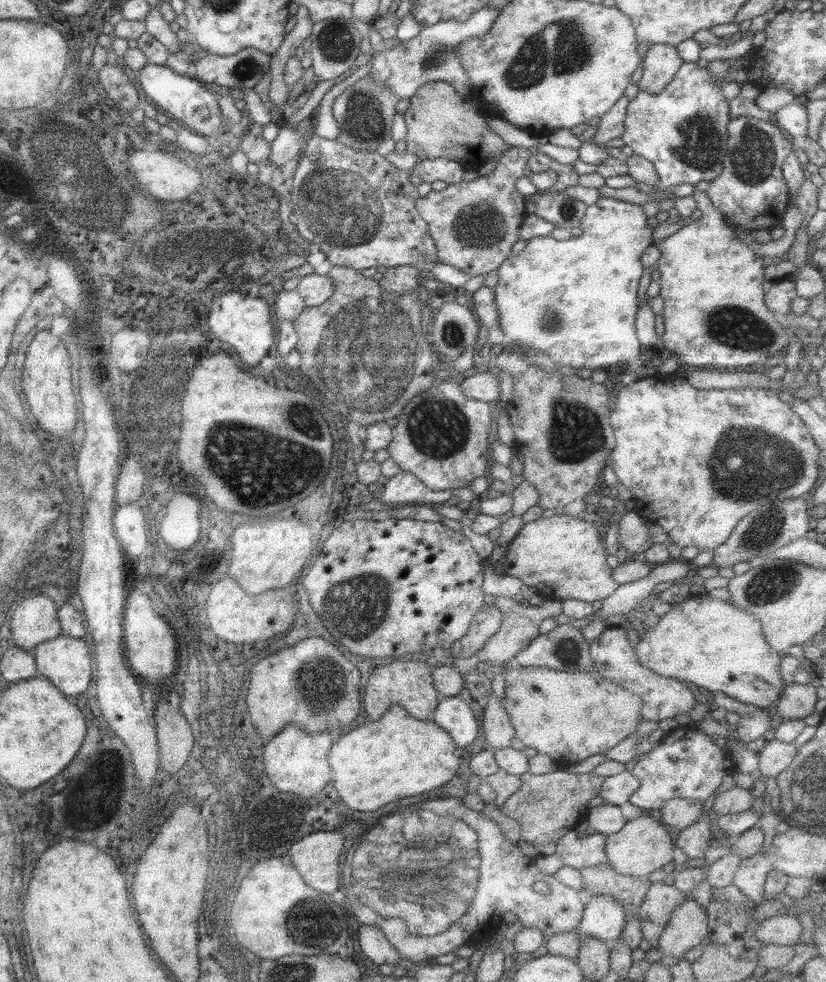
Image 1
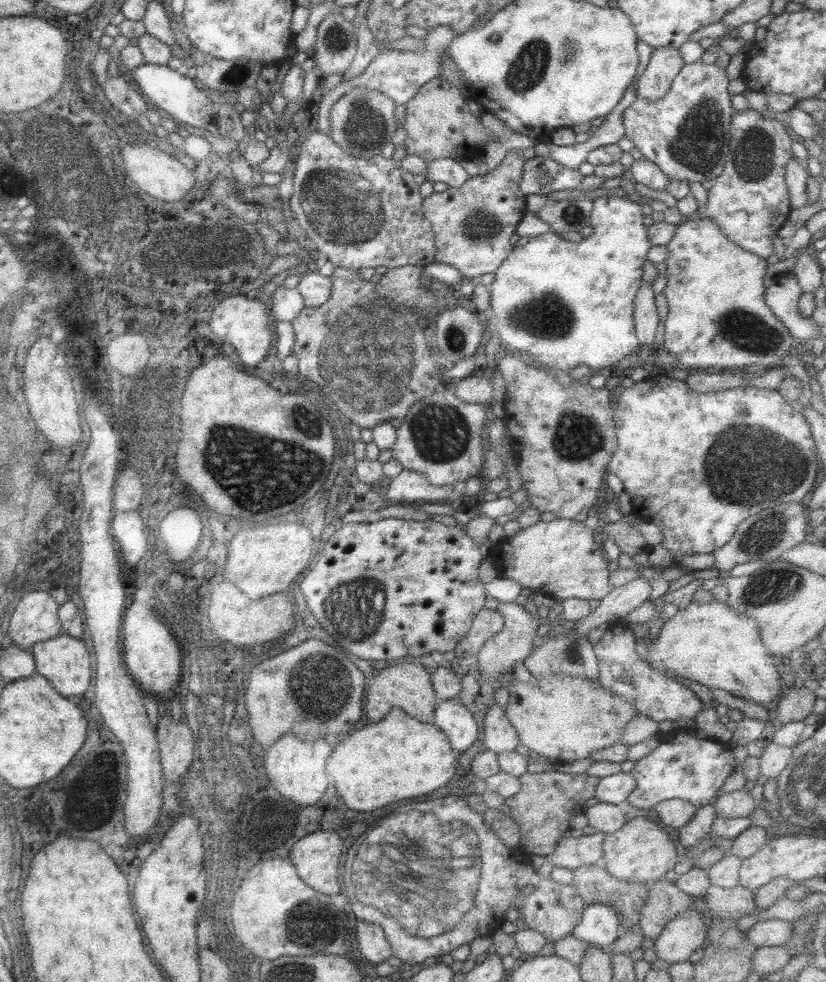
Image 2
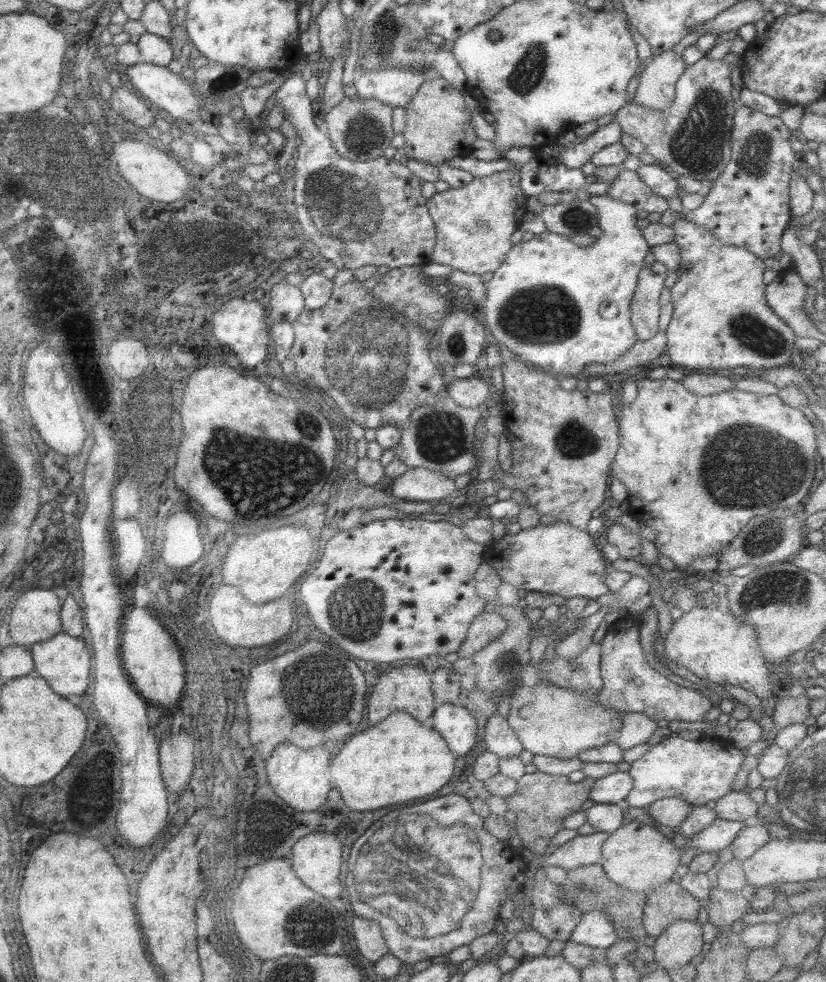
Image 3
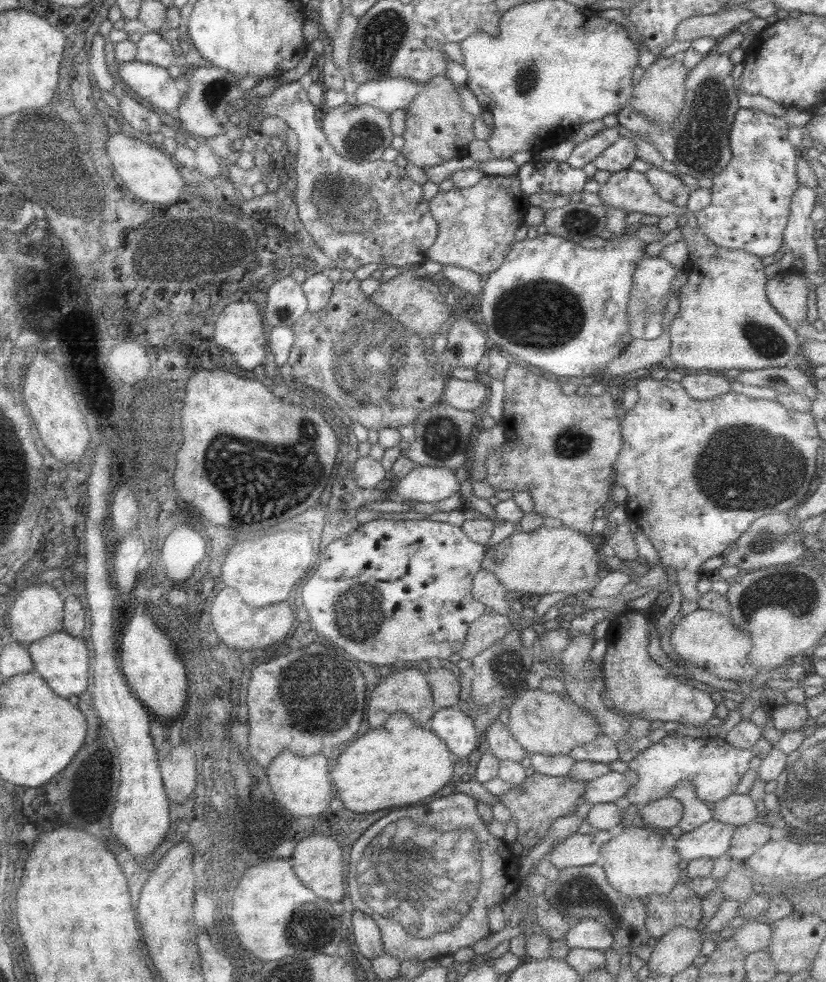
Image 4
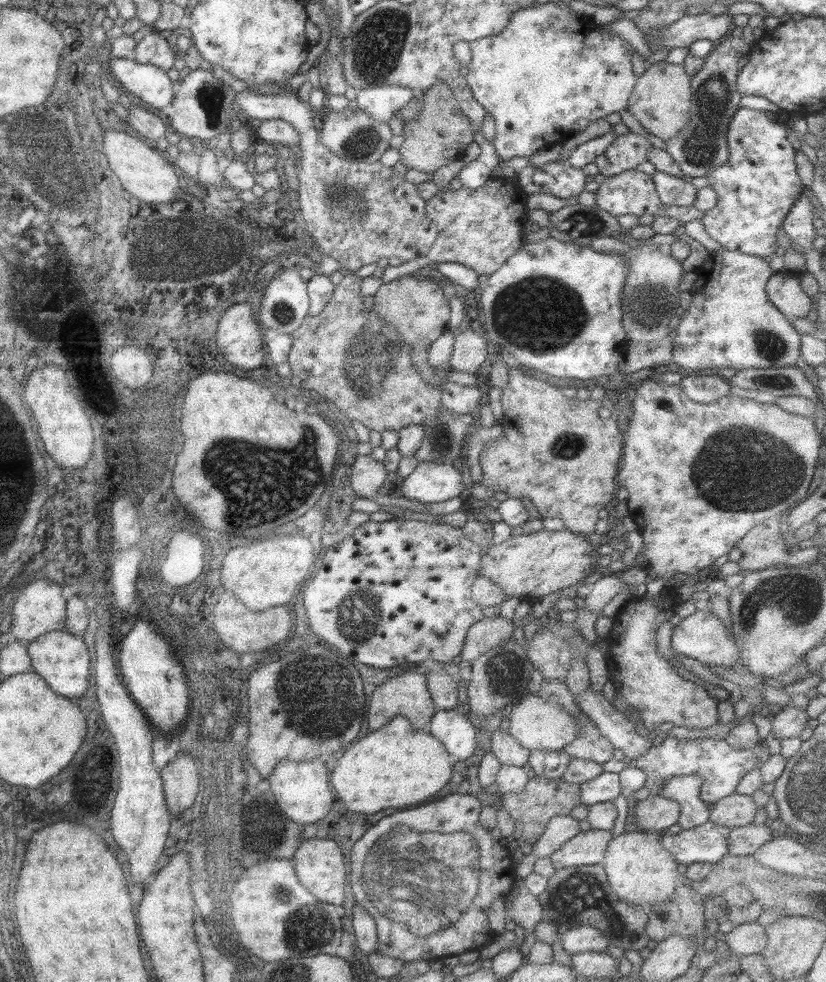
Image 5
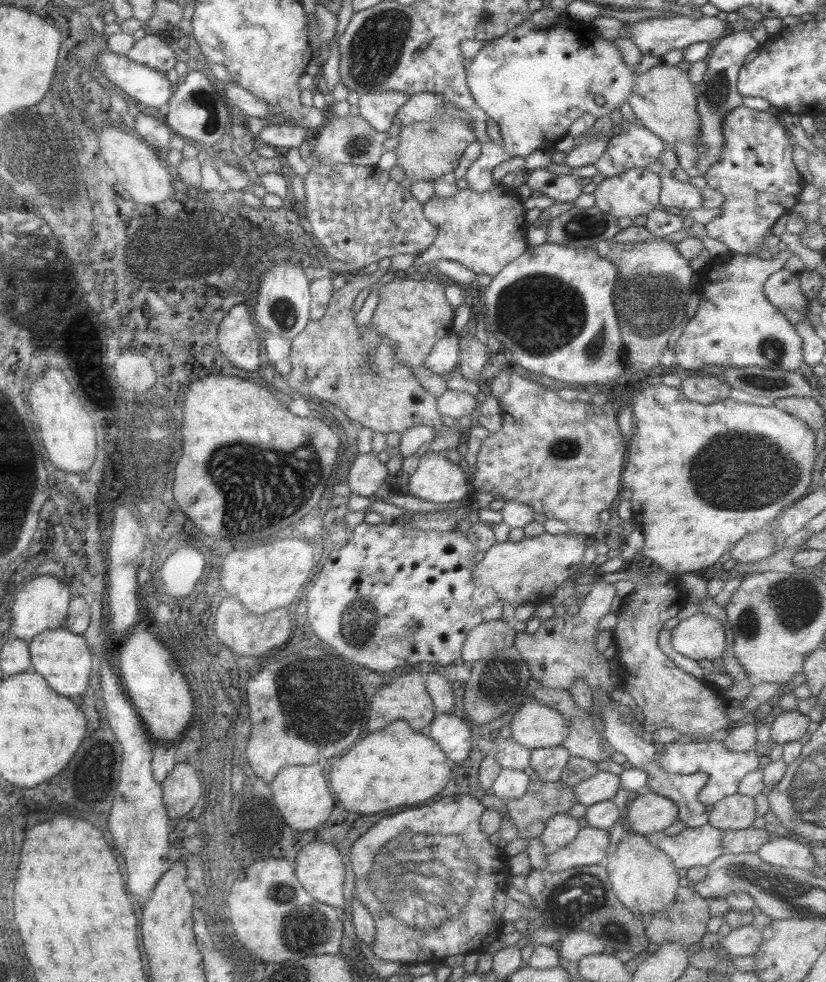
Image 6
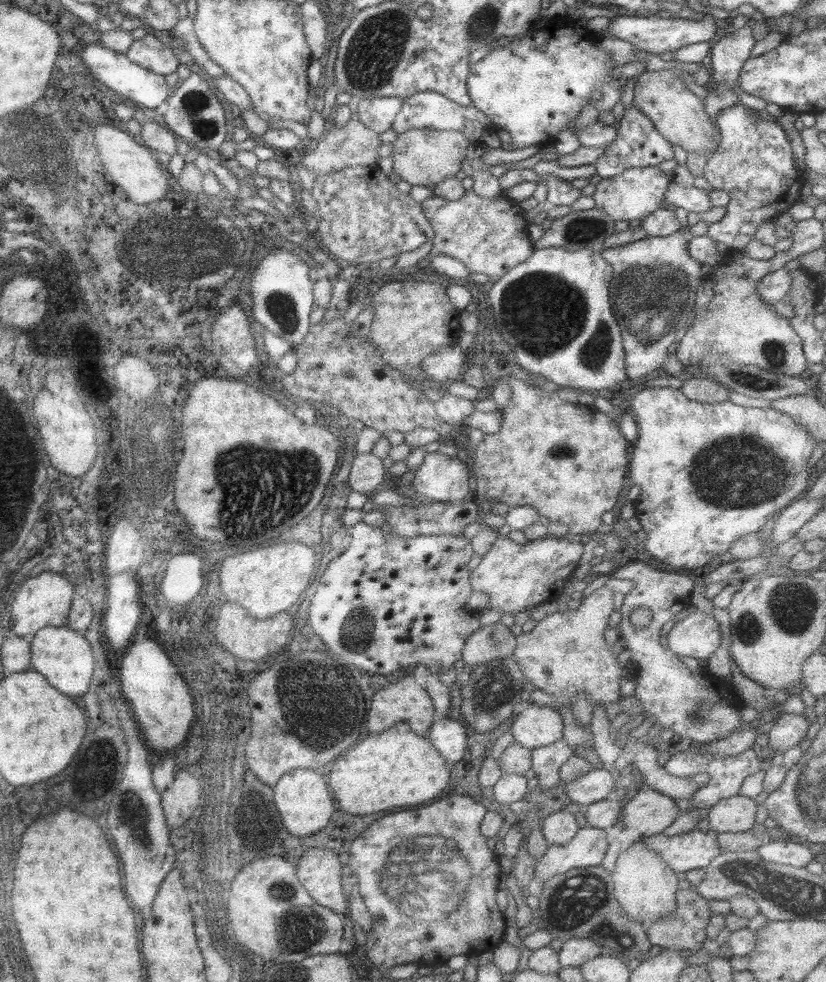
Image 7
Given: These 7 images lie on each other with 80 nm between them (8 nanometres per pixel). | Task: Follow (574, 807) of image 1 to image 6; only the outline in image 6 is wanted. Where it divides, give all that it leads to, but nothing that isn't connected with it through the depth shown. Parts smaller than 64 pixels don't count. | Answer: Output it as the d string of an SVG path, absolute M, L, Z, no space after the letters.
M557 780L555 782L532 781L526 791L513 800L504 802L509 821L516 828L516 836L530 839L538 837L545 821L554 814L567 813L577 803L572 787Z

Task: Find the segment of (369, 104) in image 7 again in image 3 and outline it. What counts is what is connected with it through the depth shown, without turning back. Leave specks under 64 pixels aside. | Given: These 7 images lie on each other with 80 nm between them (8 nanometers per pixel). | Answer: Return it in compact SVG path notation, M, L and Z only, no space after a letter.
M383 67L354 77L356 96L362 100L376 100L395 108L404 107L418 86L429 77L428 71L411 71L397 67Z

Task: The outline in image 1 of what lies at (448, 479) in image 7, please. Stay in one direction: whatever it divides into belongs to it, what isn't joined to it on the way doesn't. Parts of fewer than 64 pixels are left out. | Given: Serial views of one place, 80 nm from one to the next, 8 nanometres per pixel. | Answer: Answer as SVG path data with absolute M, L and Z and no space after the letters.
M399 471L387 480L381 492L381 502L393 506L395 504L426 505L439 504L451 498L449 490L429 490L412 474Z

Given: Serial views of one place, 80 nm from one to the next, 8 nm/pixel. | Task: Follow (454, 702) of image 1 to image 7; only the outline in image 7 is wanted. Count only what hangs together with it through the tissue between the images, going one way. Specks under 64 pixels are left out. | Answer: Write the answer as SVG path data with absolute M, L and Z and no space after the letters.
M446 717L431 723L426 739L449 765L461 760L465 754L467 745L465 727L455 720Z

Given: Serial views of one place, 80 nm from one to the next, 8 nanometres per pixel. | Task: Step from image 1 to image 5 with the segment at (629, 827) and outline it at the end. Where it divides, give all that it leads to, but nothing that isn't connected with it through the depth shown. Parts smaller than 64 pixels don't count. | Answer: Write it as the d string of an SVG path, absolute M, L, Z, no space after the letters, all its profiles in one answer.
M640 830L625 831L610 839L599 862L611 893L623 903L639 906L645 915L649 914L651 906L667 903L682 880L677 863L660 845L659 836Z

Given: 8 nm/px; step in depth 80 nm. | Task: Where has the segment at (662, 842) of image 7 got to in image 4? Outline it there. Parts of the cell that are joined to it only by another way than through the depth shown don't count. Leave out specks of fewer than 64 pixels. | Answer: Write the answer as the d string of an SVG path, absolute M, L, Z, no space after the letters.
M711 819L689 832L681 833L674 839L673 848L683 862L695 858L715 859L725 854L734 828Z

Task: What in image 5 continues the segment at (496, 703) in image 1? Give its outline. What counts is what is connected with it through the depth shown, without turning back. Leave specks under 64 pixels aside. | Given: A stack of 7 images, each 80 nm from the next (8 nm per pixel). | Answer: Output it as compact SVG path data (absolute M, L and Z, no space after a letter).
M499 727L489 734L489 752L493 753L500 765L523 766L528 762L530 750L521 747L509 733L503 733Z

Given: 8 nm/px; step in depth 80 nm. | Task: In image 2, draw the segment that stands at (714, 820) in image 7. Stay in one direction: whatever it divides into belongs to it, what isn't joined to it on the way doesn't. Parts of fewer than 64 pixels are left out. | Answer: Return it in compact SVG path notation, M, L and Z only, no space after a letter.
M743 788L722 793L712 800L711 804L716 816L721 818L745 818L749 814L756 814L755 801Z

